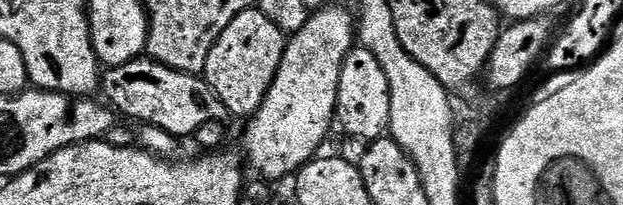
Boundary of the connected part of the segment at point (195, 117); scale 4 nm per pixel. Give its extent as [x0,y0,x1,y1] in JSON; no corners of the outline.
[100,58,224,138]

